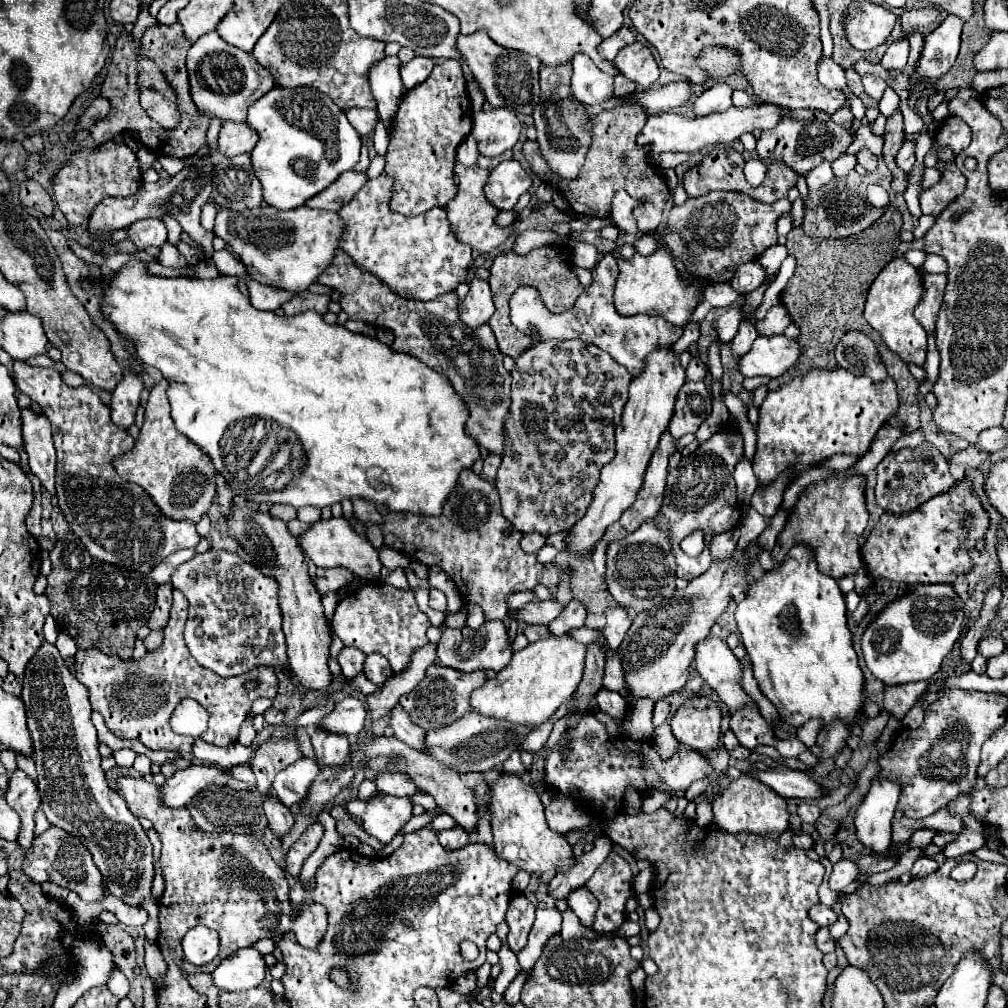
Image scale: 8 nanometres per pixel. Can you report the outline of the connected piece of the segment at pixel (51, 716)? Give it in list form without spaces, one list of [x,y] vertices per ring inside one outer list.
[[[43,643],[37,655],[29,661],[23,679],[23,703],[27,707],[27,725],[33,737],[35,751],[35,767],[37,767],[37,787],[41,793],[41,809],[47,815],[49,823],[61,827],[69,835],[77,837],[93,855],[95,865],[103,873],[105,885],[111,895],[121,901],[137,907],[141,899],[151,897],[153,883],[153,845],[137,821],[135,815],[127,809],[125,799],[117,791],[111,791],[105,779],[105,771],[101,769],[101,755],[97,751],[97,731],[91,723],[91,705],[89,693],[77,679],[69,673],[61,655],[57,655],[57,647]]]

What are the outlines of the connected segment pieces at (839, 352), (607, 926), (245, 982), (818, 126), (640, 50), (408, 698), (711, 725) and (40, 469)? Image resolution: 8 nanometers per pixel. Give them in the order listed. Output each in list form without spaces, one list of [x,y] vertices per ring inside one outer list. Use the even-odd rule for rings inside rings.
[[[847,331],[843,335],[841,343],[835,347],[835,359],[841,369],[853,371],[855,375],[867,375],[875,383],[887,377],[887,369],[879,357],[875,343],[859,331]]]
[[[611,851],[605,863],[585,883],[585,887],[599,901],[593,931],[611,933],[621,927],[621,923],[625,921],[623,909],[627,899],[631,897],[631,877],[633,871],[629,863],[621,855]]]
[[[249,947],[225,957],[215,969],[213,979],[221,991],[247,991],[263,983],[267,969],[263,953]]]
[[[793,111],[785,123],[779,123],[773,131],[763,131],[761,137],[757,139],[757,153],[763,161],[769,163],[785,163],[799,175],[809,173],[813,167],[817,167],[823,161],[835,161],[837,155],[845,153],[845,149],[851,145],[853,135],[831,121],[831,115],[821,113],[821,111]],[[797,143],[799,143],[799,153],[797,153]]]
[[[641,43],[627,45],[617,57],[615,57],[615,67],[631,81],[635,81],[641,89],[651,87],[659,79],[659,67],[649,51],[649,47]]]
[[[433,665],[427,669],[425,679],[407,695],[401,697],[401,707],[407,711],[407,715],[411,717],[413,723],[417,723],[419,727],[423,727],[425,731],[431,729],[441,729],[447,727],[451,723],[455,723],[457,719],[461,719],[465,713],[469,713],[471,703],[469,697],[471,693],[481,687],[487,681],[485,671],[473,671],[473,673],[461,673],[461,671],[453,671],[451,667],[441,667],[441,665]]]
[[[695,695],[685,699],[685,703],[671,715],[671,731],[679,743],[691,749],[713,749],[719,741],[721,709],[719,705],[705,697]]]
[[[21,409],[23,443],[29,455],[31,471],[41,479],[43,487],[55,493],[55,447],[51,439],[51,427],[47,417],[33,413],[33,409]]]

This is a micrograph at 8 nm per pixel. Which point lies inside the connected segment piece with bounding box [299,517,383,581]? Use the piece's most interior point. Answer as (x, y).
(334, 543)

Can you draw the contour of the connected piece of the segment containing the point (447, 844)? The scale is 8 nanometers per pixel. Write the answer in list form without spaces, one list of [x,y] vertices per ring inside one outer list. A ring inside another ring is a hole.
[[[457,827],[457,829],[449,829],[449,831],[441,831],[439,841],[447,851],[457,851],[457,849],[463,849],[471,841],[471,837],[467,831]]]

